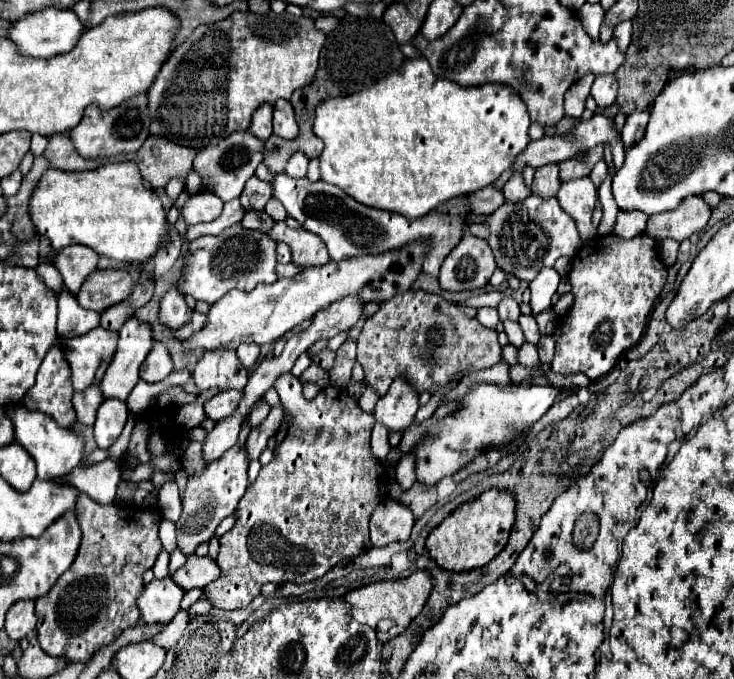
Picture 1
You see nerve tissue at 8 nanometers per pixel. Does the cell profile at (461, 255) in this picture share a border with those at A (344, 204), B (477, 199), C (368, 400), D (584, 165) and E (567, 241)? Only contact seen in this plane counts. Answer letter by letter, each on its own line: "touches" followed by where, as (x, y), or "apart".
A: touches (449, 253)
B: apart
C: apart
D: apart
E: touches (492, 252)

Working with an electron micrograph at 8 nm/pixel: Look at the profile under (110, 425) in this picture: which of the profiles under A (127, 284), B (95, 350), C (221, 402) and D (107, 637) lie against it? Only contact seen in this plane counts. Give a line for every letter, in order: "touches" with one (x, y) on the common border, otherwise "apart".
A: apart
B: apart
C: apart
D: apart

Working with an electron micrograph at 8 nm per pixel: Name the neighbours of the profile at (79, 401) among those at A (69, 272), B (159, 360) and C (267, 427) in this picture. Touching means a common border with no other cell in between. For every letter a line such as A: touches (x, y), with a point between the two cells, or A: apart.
A: apart
B: apart
C: apart

